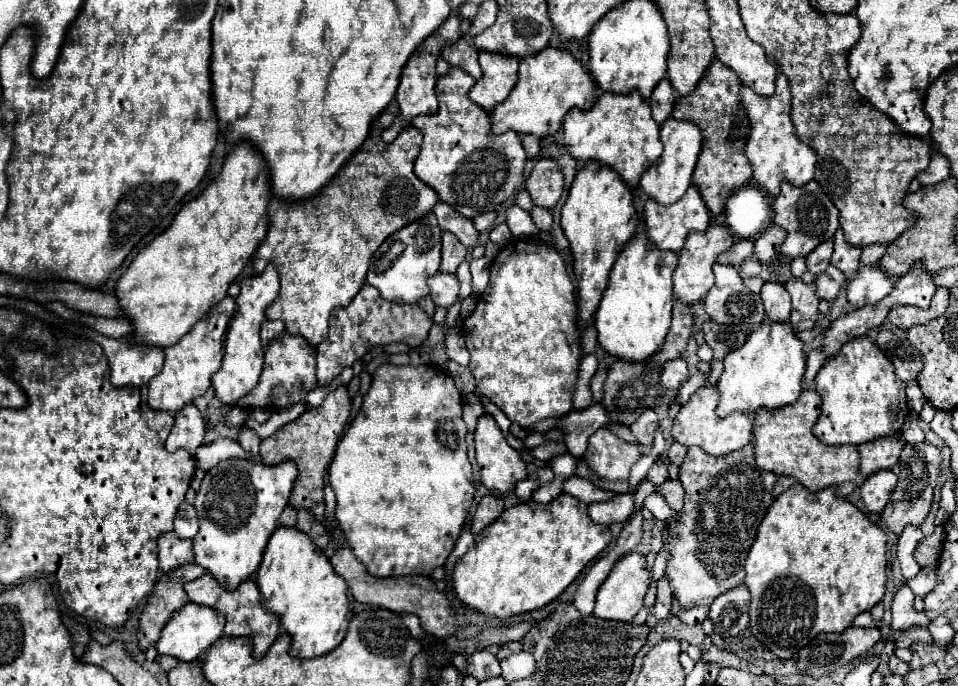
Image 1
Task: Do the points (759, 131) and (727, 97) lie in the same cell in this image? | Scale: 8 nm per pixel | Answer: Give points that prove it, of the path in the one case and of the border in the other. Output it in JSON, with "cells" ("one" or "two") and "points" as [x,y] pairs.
{"cells":"two","points":[[741,86],[739,102],[743,105],[750,122],[750,134],[746,141],[744,153],[748,158],[750,167],[752,167],[751,182]]}

